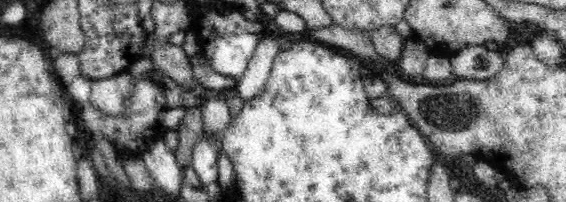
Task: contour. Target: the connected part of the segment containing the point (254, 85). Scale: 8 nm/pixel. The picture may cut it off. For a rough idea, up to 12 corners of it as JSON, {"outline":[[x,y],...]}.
{"outline":[[281,37],[263,39],[235,91],[249,101],[261,95]]}

